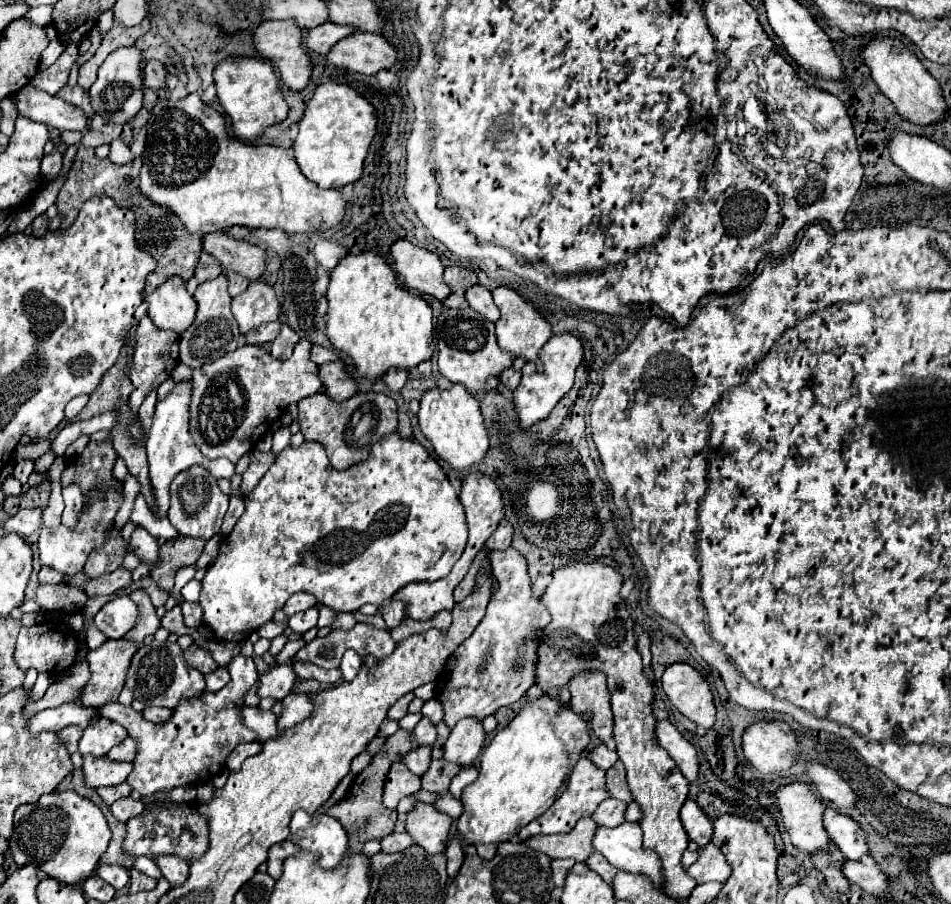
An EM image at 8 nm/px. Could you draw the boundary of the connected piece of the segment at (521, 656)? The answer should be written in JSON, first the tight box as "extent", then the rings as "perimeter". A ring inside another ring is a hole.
{"extent":[436,548,550,729],"perimeter":[[[514,548],[502,552],[496,550],[490,558],[498,590],[488,604],[484,620],[448,658],[436,684],[436,696],[444,708],[444,722],[451,729],[458,720],[468,716],[484,720],[500,706],[514,704],[526,694],[536,680],[536,648],[540,644],[540,628],[550,624],[548,610],[540,604],[540,596],[532,594],[526,558]]]}

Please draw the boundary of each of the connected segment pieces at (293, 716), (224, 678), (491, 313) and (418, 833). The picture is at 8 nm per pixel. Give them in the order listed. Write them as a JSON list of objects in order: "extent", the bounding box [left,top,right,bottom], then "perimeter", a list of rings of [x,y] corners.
[{"extent":[278,692,312,732],"perimeter":[[[292,692],[282,700],[282,704],[284,704],[284,710],[278,716],[278,732],[284,732],[286,728],[298,724],[312,712],[312,700],[308,698],[308,694]]]},{"extent":[206,668,230,692],"perimeter":[[[218,668],[214,672],[210,672],[206,676],[206,692],[216,692],[216,690],[222,690],[230,680],[230,674],[226,668]]]},{"extent":[466,284,500,322],"perimeter":[[[476,284],[474,288],[468,288],[468,290],[466,290],[466,300],[468,300],[468,304],[470,304],[476,312],[480,312],[484,318],[488,318],[488,320],[492,320],[492,322],[496,322],[496,320],[500,318],[500,310],[498,310],[498,306],[496,306],[494,300],[492,300],[490,290],[486,290],[484,286]]]},{"extent":[406,802,452,854],"perimeter":[[[420,802],[406,818],[406,832],[422,846],[428,854],[438,854],[446,850],[452,818],[438,812],[432,804]]]}]

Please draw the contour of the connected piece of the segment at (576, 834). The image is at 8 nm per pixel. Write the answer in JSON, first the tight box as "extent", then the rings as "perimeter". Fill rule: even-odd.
{"extent":[524,818,596,862],"perimeter":[[[582,818],[570,834],[552,836],[532,836],[524,840],[532,850],[544,852],[550,858],[574,858],[576,862],[586,862],[594,852],[592,836],[596,834],[596,822],[592,818]]]}

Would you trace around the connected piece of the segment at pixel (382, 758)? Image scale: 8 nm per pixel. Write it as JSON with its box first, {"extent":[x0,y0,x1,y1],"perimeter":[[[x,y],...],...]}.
{"extent":[328,730,412,842],"perimeter":[[[398,730],[394,736],[390,736],[390,738],[386,740],[384,748],[382,748],[380,752],[374,754],[372,764],[356,776],[356,780],[352,782],[352,786],[350,786],[350,790],[346,792],[344,800],[340,800],[340,802],[334,804],[332,808],[328,808],[328,814],[334,816],[336,820],[340,820],[340,824],[342,824],[344,830],[348,830],[348,832],[356,830],[358,824],[360,824],[362,820],[368,822],[366,828],[364,828],[364,832],[358,832],[360,842],[382,840],[384,836],[392,834],[394,824],[396,824],[396,812],[384,808],[384,804],[382,804],[382,788],[384,788],[384,782],[386,782],[386,774],[390,772],[390,766],[392,766],[394,762],[400,762],[402,756],[408,754],[410,750],[412,750],[412,744],[410,744],[410,732]]]}

